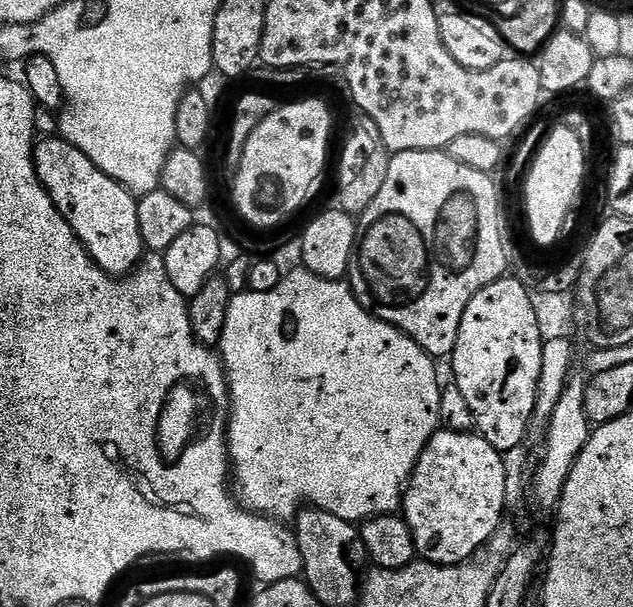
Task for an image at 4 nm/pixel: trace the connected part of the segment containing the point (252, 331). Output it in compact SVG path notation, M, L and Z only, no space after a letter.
M304 267L287 272L272 287L272 291L236 293L231 296L228 319L224 319L224 335L220 346L220 360L226 371L226 387L230 391L226 422L226 449L230 453L232 493L242 508L259 513L279 523L293 522L304 506L323 509L342 521L361 523L372 517L385 517L399 512L402 494L410 482L412 471L432 435L440 428L440 395L435 358L425 353L408 335L396 327L372 316L359 303L350 288L349 280L329 281Z

